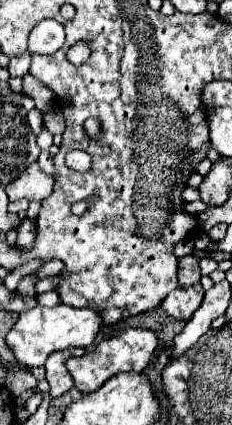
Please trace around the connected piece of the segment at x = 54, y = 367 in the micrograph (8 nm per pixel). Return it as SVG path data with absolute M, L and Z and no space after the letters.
M69 348L69 350L61 350L61 352L53 352L49 354L47 362L45 362L45 370L47 370L47 382L51 386L51 396L57 398L61 394L65 394L71 386L73 386L73 380L71 380L71 374L69 370L65 368L65 362L73 356L81 356L85 354L87 350L85 348Z

